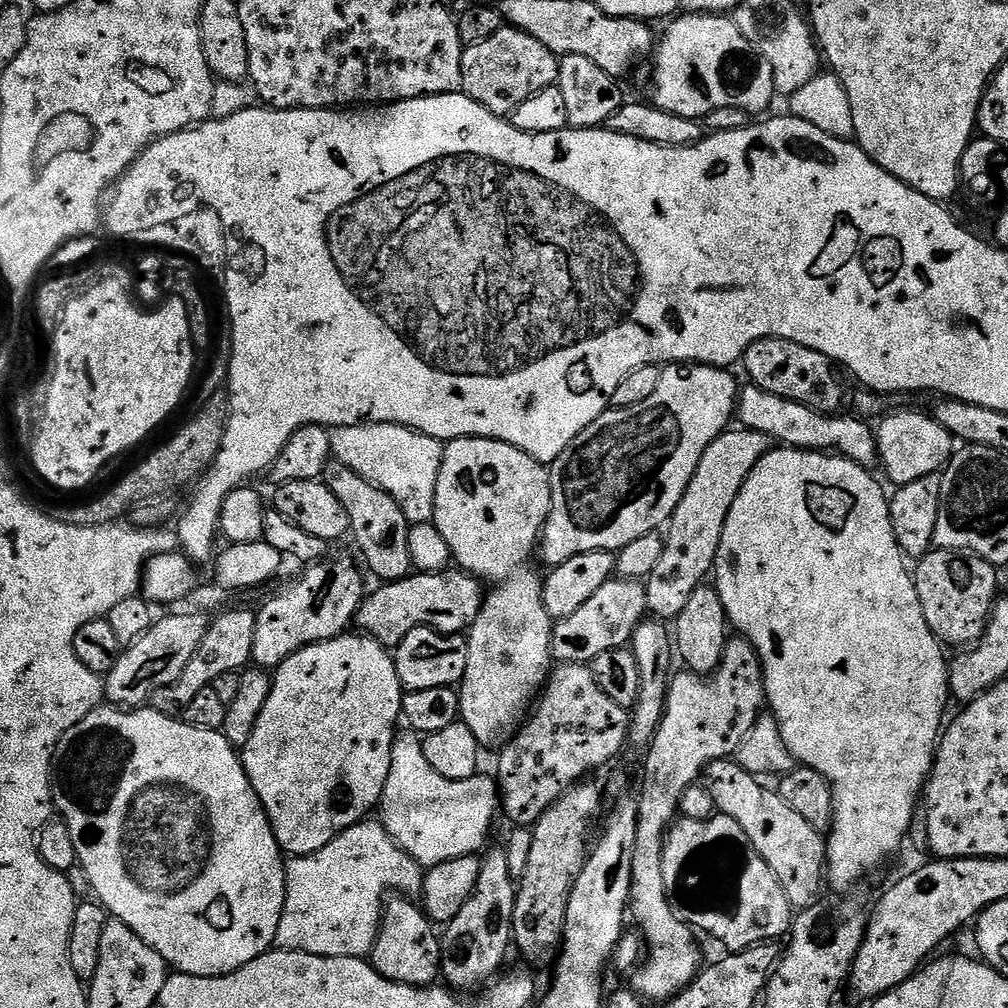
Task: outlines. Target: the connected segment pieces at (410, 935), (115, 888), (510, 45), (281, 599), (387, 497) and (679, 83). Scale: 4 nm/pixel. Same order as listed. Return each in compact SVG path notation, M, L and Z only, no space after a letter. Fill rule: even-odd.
M392 898L385 903L380 933L376 935L370 963L378 975L395 984L427 988L435 985L441 975L440 936L423 907L419 903L411 904L408 900L411 899Z
M101 706L95 712L86 714L86 718L82 718L82 722L78 722L78 726L66 730L64 737L58 742L54 757L52 802L55 811L59 813L64 823L68 825L70 838L74 838L74 850L78 857L78 864L81 869L84 867L84 876L88 879L88 884L92 887L93 894L96 895L93 897L104 905L109 917L121 920L123 924L130 926L130 930L134 930L134 934L138 934L138 938L142 938L142 942L146 942L146 946L150 946L155 952L162 954L164 961L175 969L177 973L186 976L225 976L242 966L246 966L250 962L254 962L254 958L258 958L262 953L269 951L275 945L276 935L278 934L278 922L282 922L282 910L284 909L284 899L286 898L286 878L284 877L286 856L280 850L280 843L276 841L272 823L268 820L266 810L262 806L262 802L246 774L241 753L232 747L231 742L224 737L223 731L215 732L214 730L202 730L198 726L190 726L183 718L155 712L150 706L141 707L139 710L121 710L116 706Z
M505 26L498 34L465 47L462 54L462 91L498 116L507 117L526 98L556 83L560 60L538 38L517 28Z
M325 558L318 564L305 567L304 572L289 588L281 590L277 596L272 596L256 612L256 629L254 630L254 650L251 663L265 670L279 668L286 658L290 658L298 650L323 640L332 640L335 636L345 635L350 625L356 619L356 611L366 595L364 580L360 572L348 560L332 560Z
M333 458L326 466L322 483L342 502L348 519L348 530L351 539L356 539L368 568L377 576L377 581L403 580L413 571L412 556L408 534L410 525L402 514L398 502L386 490L374 486L368 480L363 480L350 466Z
M680 14L672 22L673 24L665 30L664 37L661 40L659 37L651 57L653 60L650 102L656 108L666 110L666 114L678 114L678 118L703 121L704 117L714 110L723 108L737 108L749 114L764 112L771 106L772 99L777 99L774 73L769 62L766 62L766 58L760 56L747 41L731 15Z

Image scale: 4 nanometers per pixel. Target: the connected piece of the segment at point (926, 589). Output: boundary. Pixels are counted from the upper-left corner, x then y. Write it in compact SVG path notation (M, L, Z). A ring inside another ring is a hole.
M932 550L927 556L919 557L917 568L914 568L914 579L916 582L916 589L918 590L918 598L922 602L922 614L926 614L926 622L930 626L930 630L935 634L936 639L940 641L941 645L949 646L948 644L964 644L960 646L972 646L976 641L984 635L984 628L988 624L988 618L992 615L992 605L998 599L998 591L996 592L996 572L998 572L997 565L986 562L980 556L974 556L970 552L949 552L947 550Z

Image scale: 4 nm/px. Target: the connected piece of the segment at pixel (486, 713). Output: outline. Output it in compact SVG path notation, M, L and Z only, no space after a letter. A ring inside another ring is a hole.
M464 436L461 440L450 440L444 444L442 470L438 470L438 490L434 494L432 524L446 540L451 559L456 564L460 563L457 565L463 571L481 582L489 580L492 583L478 618L466 633L466 674L458 685L460 720L470 726L474 738L478 738L484 750L499 750L516 737L550 675L554 621L544 605L541 573L532 572L528 563L532 560L532 551L535 548L537 551L551 509L552 477L549 469L528 452L501 440L483 440L480 436Z

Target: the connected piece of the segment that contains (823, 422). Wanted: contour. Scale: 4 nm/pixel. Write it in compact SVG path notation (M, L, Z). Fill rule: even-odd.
M755 386L747 387L739 389L736 401L735 419L743 427L758 430L769 436L772 441L790 448L805 448L807 452L826 452L844 456L869 470L877 467L876 437L873 425L868 425L871 423L855 415L852 417L844 416L845 414L825 414L793 400L778 398L778 394L763 392Z

